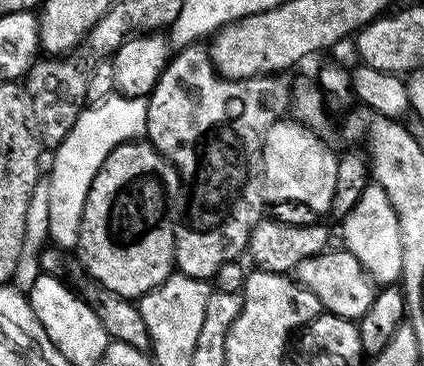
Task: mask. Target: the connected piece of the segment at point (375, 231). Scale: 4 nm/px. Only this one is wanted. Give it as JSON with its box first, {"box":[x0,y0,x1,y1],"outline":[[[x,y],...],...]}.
{"box":[341,183,402,286],"outline":[[[371,183],[360,194],[356,206],[341,221],[342,240],[345,251],[350,252],[360,262],[360,266],[378,286],[394,286],[402,274],[402,247],[400,246],[400,222],[396,222],[396,210],[388,202],[388,194],[379,184]]]}

